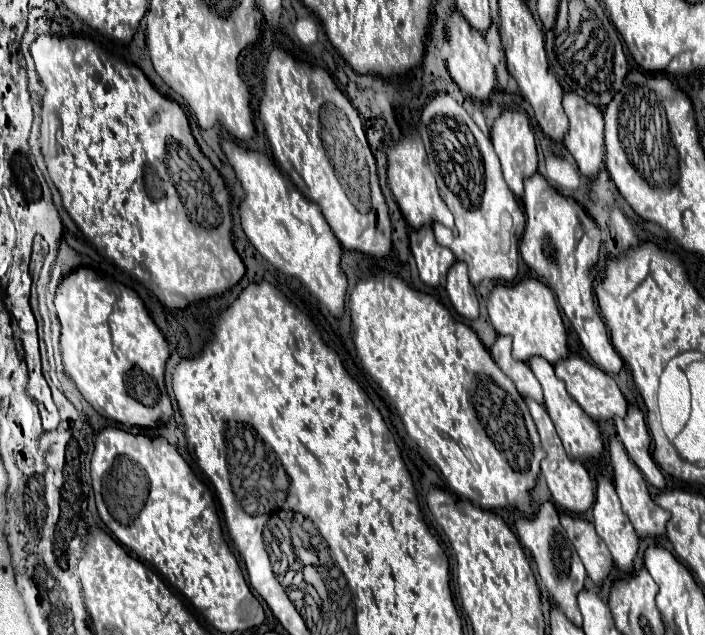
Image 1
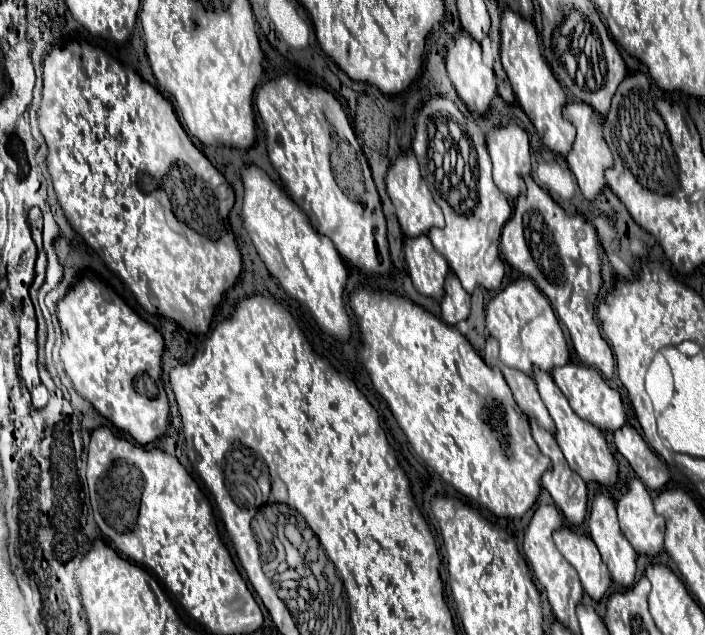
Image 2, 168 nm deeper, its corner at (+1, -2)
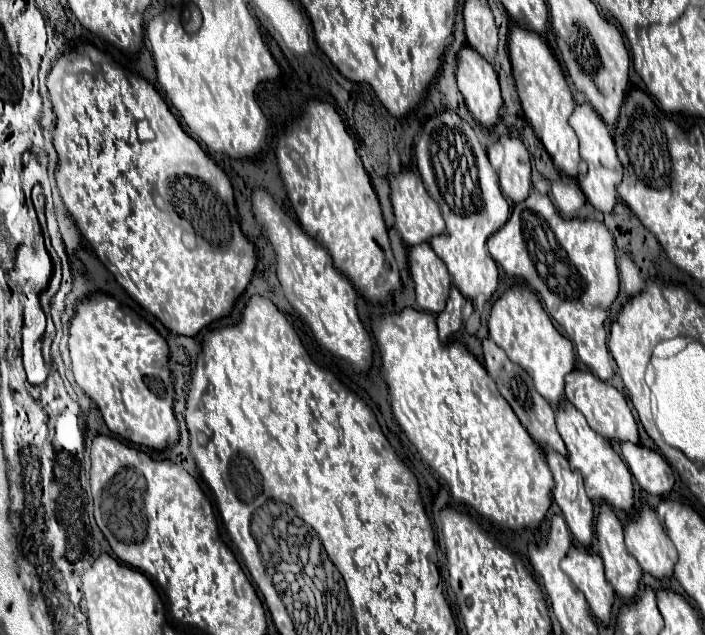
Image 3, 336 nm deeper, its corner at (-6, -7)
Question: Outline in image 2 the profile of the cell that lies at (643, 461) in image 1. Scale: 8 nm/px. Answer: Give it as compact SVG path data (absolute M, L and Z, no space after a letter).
M630 424L614 432L614 444L648 490L660 490L670 480L668 466Z

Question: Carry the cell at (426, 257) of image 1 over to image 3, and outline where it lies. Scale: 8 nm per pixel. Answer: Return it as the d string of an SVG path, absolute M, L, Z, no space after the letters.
M429 243L409 249L409 271L415 281L419 307L431 313L441 313L449 299L451 277L445 263L435 255Z

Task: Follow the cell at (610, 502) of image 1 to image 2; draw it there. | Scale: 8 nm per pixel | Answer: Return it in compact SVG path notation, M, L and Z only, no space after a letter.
M596 494L592 500L588 532L598 546L612 580L616 584L630 586L636 574L636 552L618 526L616 504L610 496Z

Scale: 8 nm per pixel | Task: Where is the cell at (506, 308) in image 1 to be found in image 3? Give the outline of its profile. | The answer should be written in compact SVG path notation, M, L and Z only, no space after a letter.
M515 285L497 299L489 317L489 337L507 353L515 365L531 375L535 389L551 405L561 403L565 375L575 367L573 343L555 329L551 317L543 309L541 299L527 285Z

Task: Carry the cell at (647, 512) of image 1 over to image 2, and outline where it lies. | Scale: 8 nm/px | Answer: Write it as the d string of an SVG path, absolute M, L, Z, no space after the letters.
M634 478L628 492L616 502L622 534L642 556L658 556L664 550L664 518L654 512L646 486Z

